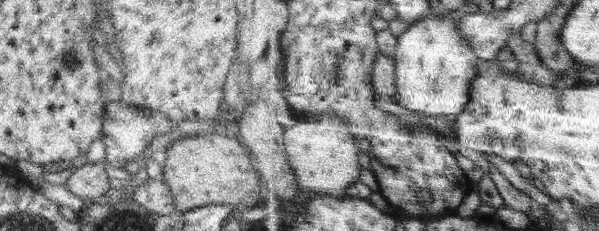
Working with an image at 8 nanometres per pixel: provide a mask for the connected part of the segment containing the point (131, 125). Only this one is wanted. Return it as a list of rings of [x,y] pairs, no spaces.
[[[112,101],[104,107],[102,118],[103,143],[106,149],[106,163],[114,168],[125,168],[129,160],[138,160],[144,157],[151,149],[155,137],[172,132],[177,123],[169,120],[160,112],[133,106],[121,101]]]

